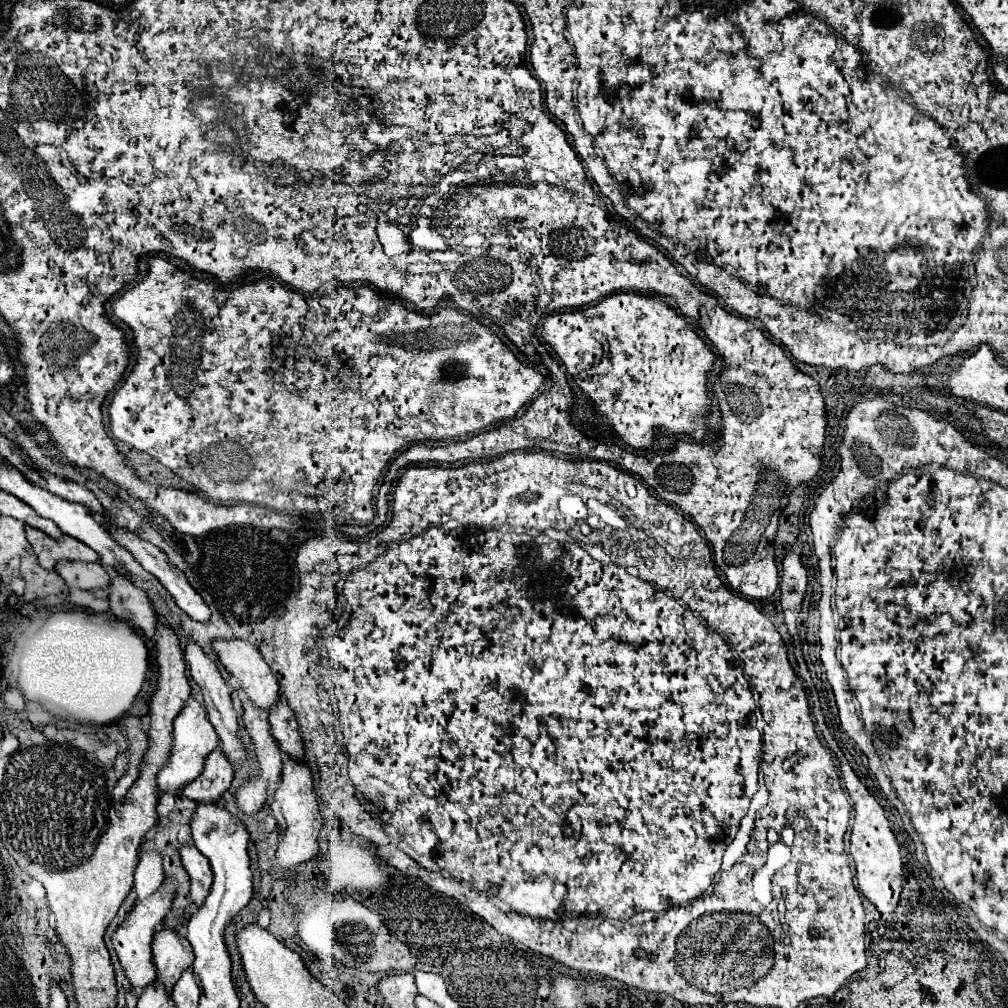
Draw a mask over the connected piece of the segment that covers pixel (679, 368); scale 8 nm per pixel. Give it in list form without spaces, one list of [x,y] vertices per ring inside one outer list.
[[[614,293],[594,307],[550,315],[544,321],[542,337],[558,353],[576,385],[592,399],[598,413],[608,417],[612,431],[634,449],[650,447],[656,429],[688,433],[694,439],[702,439],[706,433],[706,413],[710,405],[706,371],[714,361],[714,353],[676,309],[670,309],[654,297],[644,297],[638,293]]]

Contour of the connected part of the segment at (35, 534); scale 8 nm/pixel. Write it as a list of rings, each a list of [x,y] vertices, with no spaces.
[[[26,527],[26,537],[38,557],[38,563],[48,571],[54,571],[56,563],[60,563],[60,561],[82,561],[82,563],[100,561],[98,553],[94,549],[88,549],[88,545],[84,545],[82,541],[76,541],[68,535],[64,535],[60,541],[56,541],[38,529]]]

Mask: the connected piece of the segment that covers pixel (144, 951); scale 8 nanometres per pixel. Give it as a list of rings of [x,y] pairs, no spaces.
[[[166,881],[154,895],[150,895],[144,901],[136,903],[134,909],[128,913],[128,917],[120,923],[120,927],[112,935],[114,951],[118,955],[118,961],[122,965],[124,977],[126,977],[126,987],[130,987],[136,997],[140,997],[142,989],[148,987],[156,979],[154,965],[152,965],[152,949],[150,949],[150,945],[152,945],[152,937],[154,937],[154,927],[170,911],[172,893],[174,893],[174,883],[172,881]]]

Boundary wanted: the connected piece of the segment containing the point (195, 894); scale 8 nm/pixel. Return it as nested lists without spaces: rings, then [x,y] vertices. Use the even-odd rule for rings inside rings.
[[[192,843],[180,847],[180,859],[182,859],[184,869],[190,875],[190,899],[196,905],[202,905],[202,901],[206,899],[210,885],[212,885],[210,863]]]

